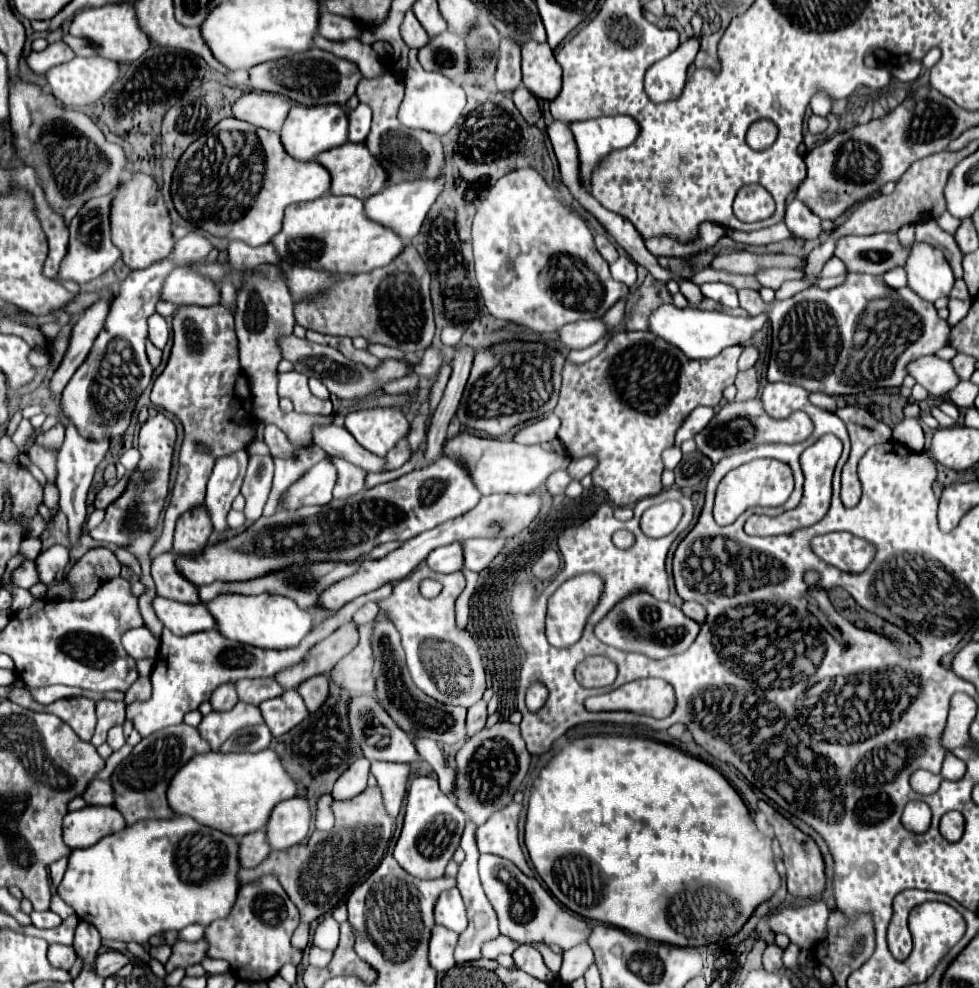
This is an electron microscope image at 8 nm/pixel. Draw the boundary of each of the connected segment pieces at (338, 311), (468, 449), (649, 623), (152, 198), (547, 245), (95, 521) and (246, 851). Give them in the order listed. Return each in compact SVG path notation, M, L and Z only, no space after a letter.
M409 243L387 267L367 275L355 275L347 281L337 281L321 301L295 303L295 319L301 327L321 331L325 335L365 337L369 343L397 347L405 353L423 351L435 335L435 319L431 305L431 277L417 249Z
M457 433L453 439L447 439L443 445L443 455L461 461L465 469L469 469L469 477L473 477L473 485L477 485L481 495L491 493L531 493L539 489L545 479L553 473L553 469L567 469L569 455L565 453L549 453L539 445L517 445L515 441L495 441L475 437L471 433Z
M641 591L621 599L607 613L607 617L595 625L595 635L605 645L611 645L623 651L635 651L651 659L663 659L667 655L683 653L695 641L699 629L701 627L693 619L685 617L683 611L677 609L675 605L667 601L659 601L653 595Z
M135 173L129 181L123 181L113 193L111 209L111 241L121 251L123 263L131 269L145 269L165 259L175 245L171 235L171 219L163 205L163 197L153 177Z
M515 169L503 175L479 198L480 206L473 221L473 255L477 283L485 307L493 317L521 325L529 331L551 333L567 323L603 317L621 297L629 295L629 287L611 277L609 265L597 253L593 233L585 221L555 197L553 189L535 169Z
M105 509L95 510L86 521L83 527L83 535L88 535L89 532L98 526L102 521L105 515Z
M265 831L249 833L249 835L239 839L239 861L241 861L241 867L257 867L269 855L269 851L271 851L271 847L267 843Z

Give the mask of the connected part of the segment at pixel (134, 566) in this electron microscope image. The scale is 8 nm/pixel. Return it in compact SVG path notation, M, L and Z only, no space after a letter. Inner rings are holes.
M119 547L115 552L115 556L117 557L120 563L129 566L132 573L134 573L136 576L140 575L141 565L139 564L135 556L132 555L129 551L127 551L123 547Z

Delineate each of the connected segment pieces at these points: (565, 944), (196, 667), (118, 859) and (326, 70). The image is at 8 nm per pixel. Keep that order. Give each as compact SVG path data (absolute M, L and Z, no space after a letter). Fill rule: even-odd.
M481 855L479 875L481 875L485 895L497 913L499 929L513 943L523 945L523 943L535 941L535 933L545 933L545 941L549 945L555 943L563 949L571 949L587 941L591 925L585 919L579 919L575 913L563 909L561 903L555 897L551 897L549 891L541 885L541 881L529 879L527 875L523 875L509 859L503 859L497 855ZM503 869L505 869L505 879L499 877Z
M387 583L377 591L357 597L355 601L347 603L341 611L337 611L335 615L331 615L331 617L323 619L319 625L315 625L313 633L309 633L309 637L305 637L305 641L301 641L301 645L297 645L293 649L257 649L253 645L229 641L217 629L199 631L193 635L185 635L185 637L177 637L169 629L163 629L161 649L159 649L155 667L151 673L153 695L145 703L127 705L127 721L133 723L133 727L139 731L141 737L147 737L147 735L151 735L159 729L171 727L171 725L179 725L179 723L183 723L183 715L187 711L197 709L203 701L207 701L209 695L219 685L233 683L233 681L239 681L245 677L247 679L275 677L277 673L281 673L281 669L289 669L289 665L297 665L297 661L301 661L301 657L305 657L305 653L309 653L309 649L317 641L323 641L337 627L351 621L355 611L361 609L367 601L381 601L381 599L389 597L391 591L393 591L393 585Z
M177 815L169 821L137 821L121 829L121 833L103 837L97 845L71 851L69 867L57 887L57 895L73 907L79 919L95 925L103 939L145 945L149 937L163 931L179 931L191 923L209 925L215 919L227 917L239 891L237 871L237 841L233 837L199 825L191 817Z
M319 47L307 49L305 53L295 53L293 57L283 57L277 61L267 61L249 69L249 87L257 91L281 93L301 105L345 105L349 97L355 95L357 83L363 79L357 65L335 57Z

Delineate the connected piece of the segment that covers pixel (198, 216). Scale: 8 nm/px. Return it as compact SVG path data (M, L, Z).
M227 117L219 121L211 133L201 135L185 149L185 153L177 161L177 167L171 179L171 199L177 213L197 229L213 237L223 237L227 241L239 239L251 247L259 247L269 243L271 237L277 235L277 231L281 229L281 219L287 205L297 201L317 199L329 193L329 185L331 185L329 171L317 161L303 163L289 157L277 133L257 129L245 121Z

